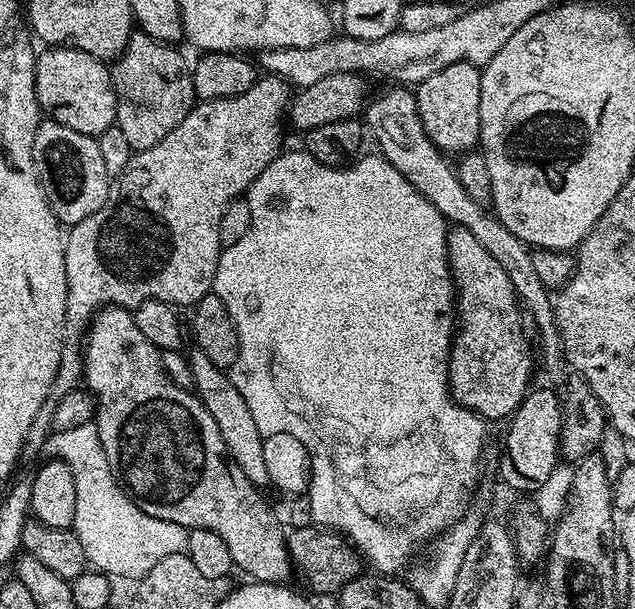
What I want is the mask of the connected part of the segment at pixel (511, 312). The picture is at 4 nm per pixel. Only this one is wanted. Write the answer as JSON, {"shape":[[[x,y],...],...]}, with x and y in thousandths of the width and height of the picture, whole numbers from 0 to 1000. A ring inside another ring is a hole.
{"shape":[[[707,373],[706,433],[712,440],[712,458],[720,470],[718,540],[712,553],[712,580],[706,589],[706,627],[712,652],[731,670],[751,677],[764,693],[798,691],[816,673],[839,629],[841,571],[828,548],[822,548],[822,501],[809,476],[809,463],[803,463],[797,443],[784,437],[784,424],[776,424],[772,411],[765,411],[765,404],[759,404],[759,397],[753,397],[753,391],[746,391],[746,384],[740,384],[740,378],[732,374]]]}

